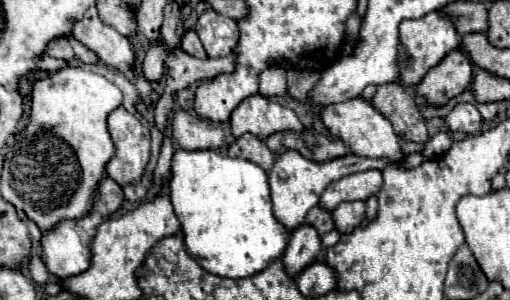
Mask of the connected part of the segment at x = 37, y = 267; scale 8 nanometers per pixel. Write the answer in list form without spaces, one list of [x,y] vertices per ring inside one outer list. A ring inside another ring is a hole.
[[[31,256],[31,258],[29,258],[29,272],[31,272],[31,278],[33,278],[35,282],[39,282],[39,284],[45,284],[45,282],[47,282],[49,272],[47,272],[47,268],[45,268],[45,264],[41,262],[39,256]]]

